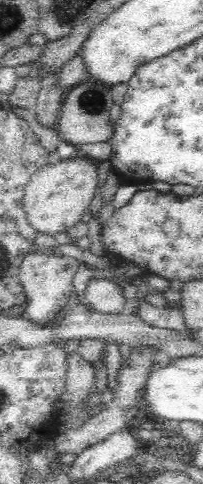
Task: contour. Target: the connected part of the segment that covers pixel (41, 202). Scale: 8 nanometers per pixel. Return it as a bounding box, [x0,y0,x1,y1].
[22,158,99,236]

